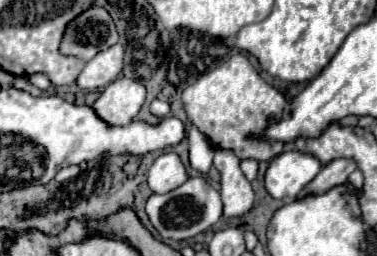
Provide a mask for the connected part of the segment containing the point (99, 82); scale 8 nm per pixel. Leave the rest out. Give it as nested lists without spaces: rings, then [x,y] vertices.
[[[115,44],[103,52],[99,52],[93,60],[87,62],[85,70],[77,78],[77,86],[85,92],[91,90],[103,90],[107,84],[111,84],[121,68],[123,68],[123,46]]]

